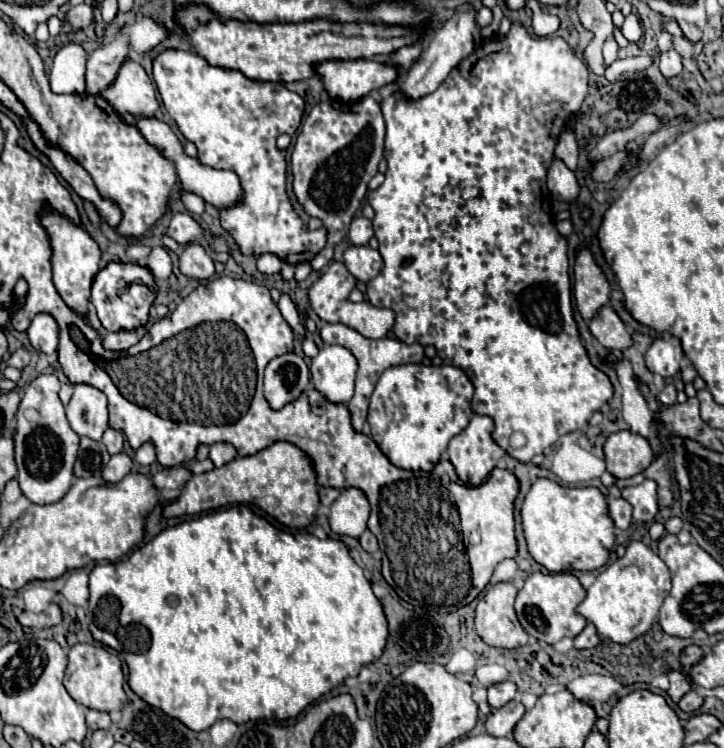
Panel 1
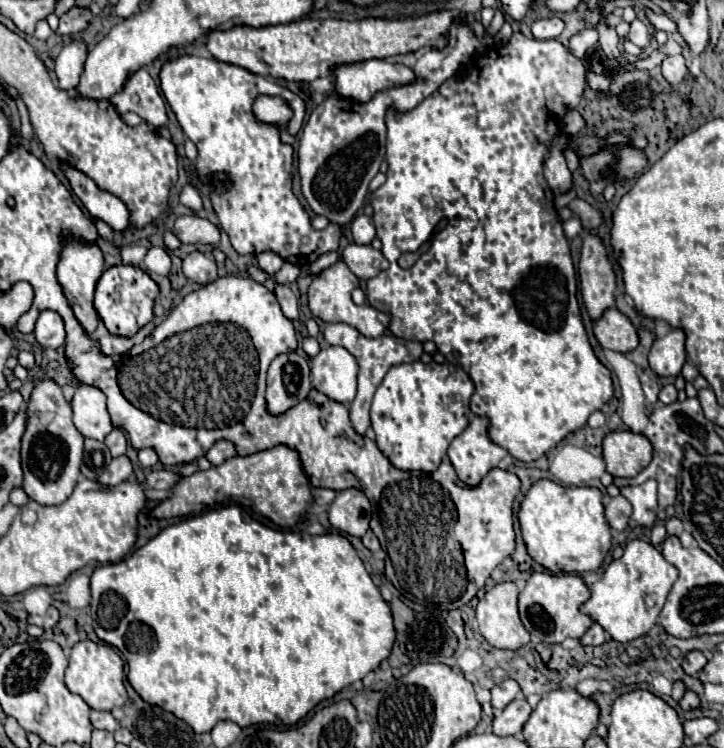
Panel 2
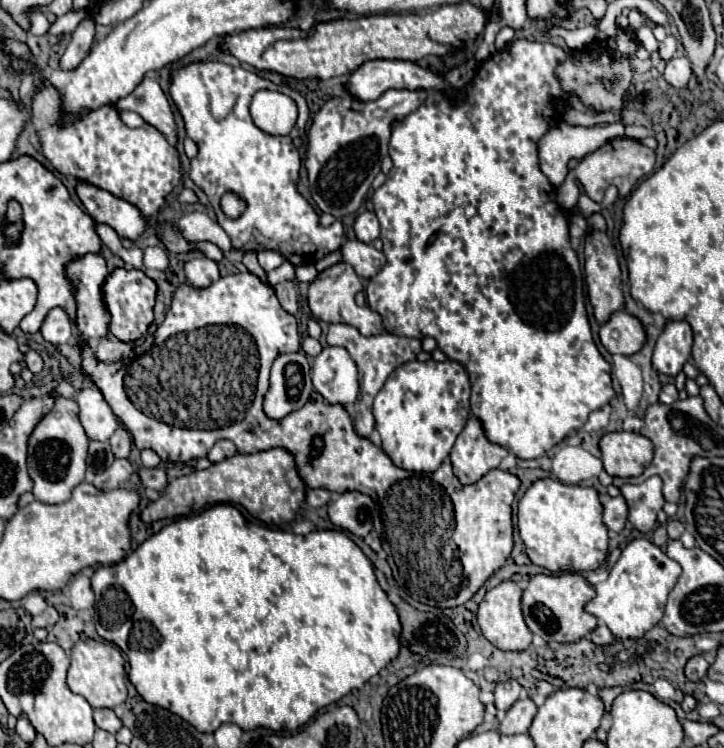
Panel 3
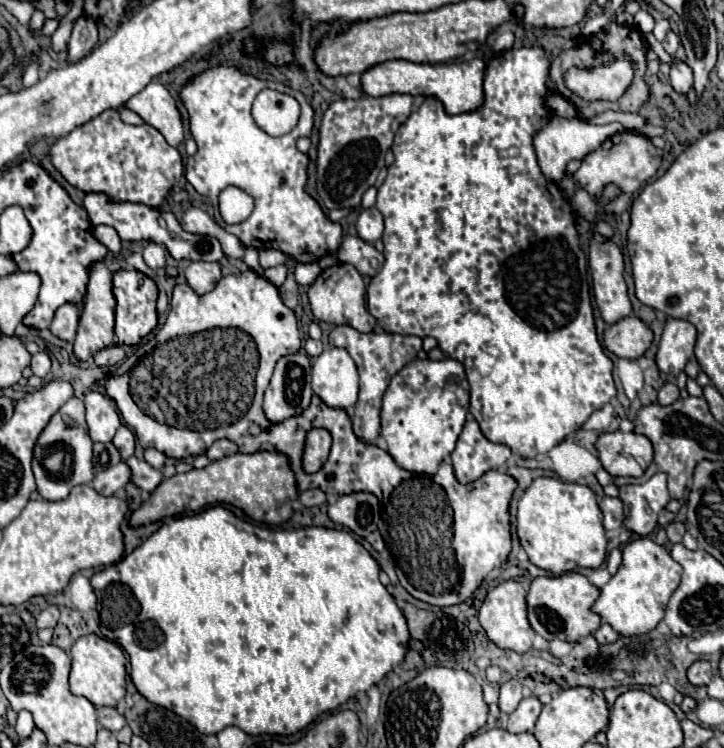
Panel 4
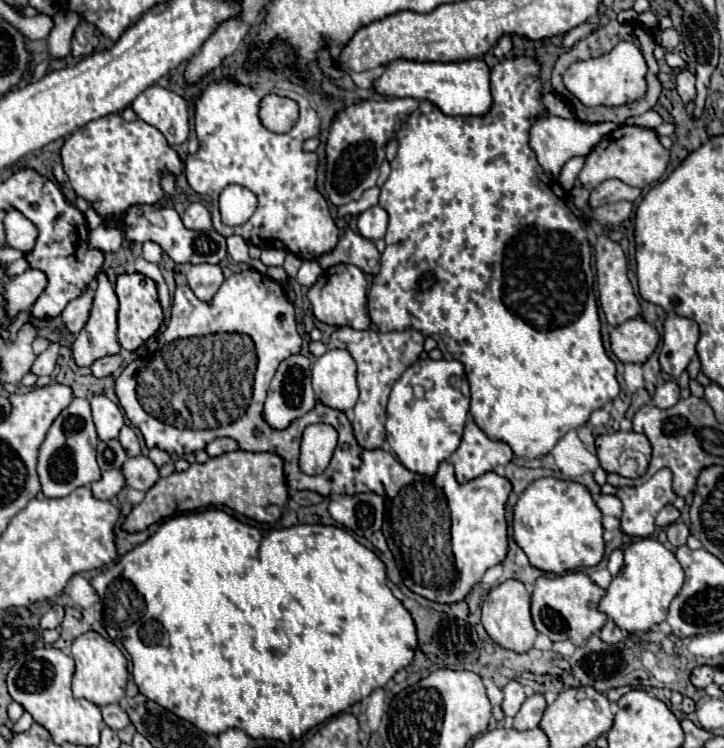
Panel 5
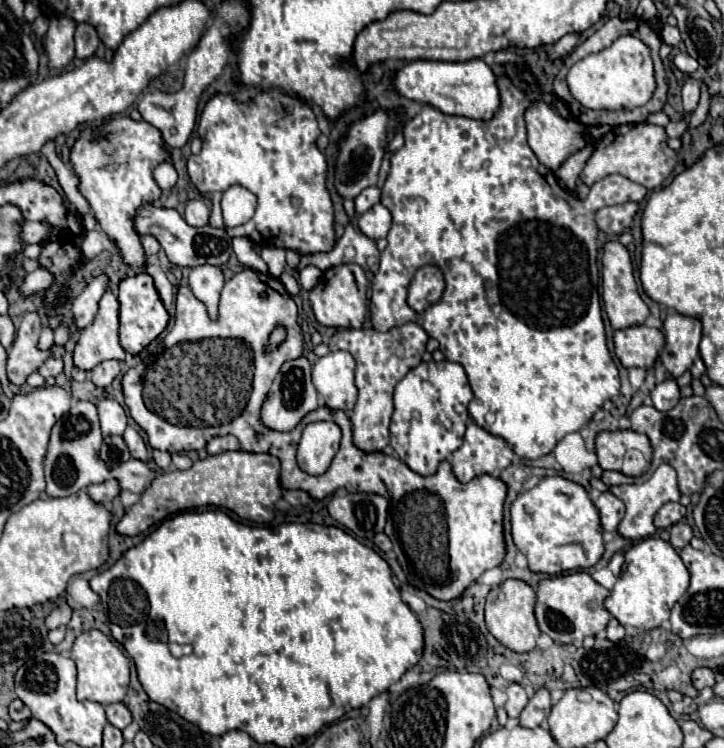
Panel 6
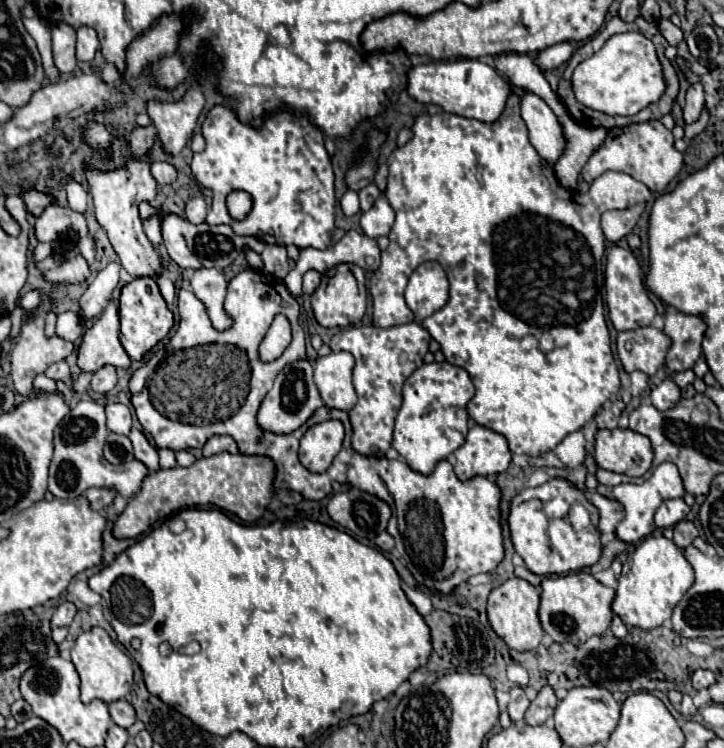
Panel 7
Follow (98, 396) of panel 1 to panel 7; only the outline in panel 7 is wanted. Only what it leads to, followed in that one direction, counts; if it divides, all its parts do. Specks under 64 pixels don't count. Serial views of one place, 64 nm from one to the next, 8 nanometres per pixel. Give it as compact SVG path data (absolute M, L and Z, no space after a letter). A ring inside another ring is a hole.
M106 404L108 430L116 434L126 434L132 430L132 412L124 404Z

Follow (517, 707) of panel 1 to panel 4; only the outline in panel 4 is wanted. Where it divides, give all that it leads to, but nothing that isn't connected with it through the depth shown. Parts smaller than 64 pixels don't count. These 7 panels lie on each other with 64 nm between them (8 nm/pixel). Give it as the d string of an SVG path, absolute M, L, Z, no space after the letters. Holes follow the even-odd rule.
M530 696L530 698L524 698L518 708L510 714L510 720L508 720L508 732L532 732L538 716L540 716L540 708L542 708L542 702L536 698L536 696Z

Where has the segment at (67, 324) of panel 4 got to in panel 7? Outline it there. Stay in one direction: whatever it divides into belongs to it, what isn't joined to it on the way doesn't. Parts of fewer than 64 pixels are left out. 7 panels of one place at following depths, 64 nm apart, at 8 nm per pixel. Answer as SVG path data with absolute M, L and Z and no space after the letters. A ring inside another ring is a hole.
M112 262L108 264L88 286L84 296L80 298L80 312L84 318L94 318L104 312L108 306L108 300L112 298L114 288L120 282L120 264Z

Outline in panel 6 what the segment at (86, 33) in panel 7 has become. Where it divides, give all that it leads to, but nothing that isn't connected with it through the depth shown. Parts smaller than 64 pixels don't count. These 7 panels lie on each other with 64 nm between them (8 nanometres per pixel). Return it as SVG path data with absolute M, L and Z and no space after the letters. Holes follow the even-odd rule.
M78 24L76 26L76 58L88 60L94 56L100 40L96 30L90 24Z

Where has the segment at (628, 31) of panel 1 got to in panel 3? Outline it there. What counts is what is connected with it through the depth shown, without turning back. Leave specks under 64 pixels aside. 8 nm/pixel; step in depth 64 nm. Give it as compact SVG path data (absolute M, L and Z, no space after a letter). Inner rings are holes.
M644 26L644 28L636 30L636 40L638 40L638 44L644 46L648 52L658 52L658 48L660 48L660 42L654 38L650 26Z

